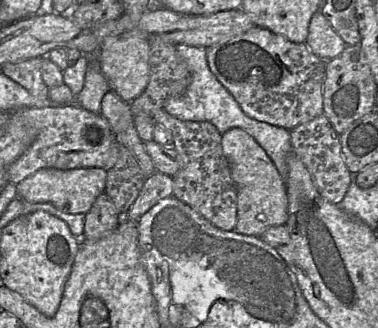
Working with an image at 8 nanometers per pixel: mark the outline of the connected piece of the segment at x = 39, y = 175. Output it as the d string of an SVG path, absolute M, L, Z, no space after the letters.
M98 167L60 170L42 168L16 185L18 197L30 203L50 203L68 214L86 214L96 198L105 192L107 171Z

